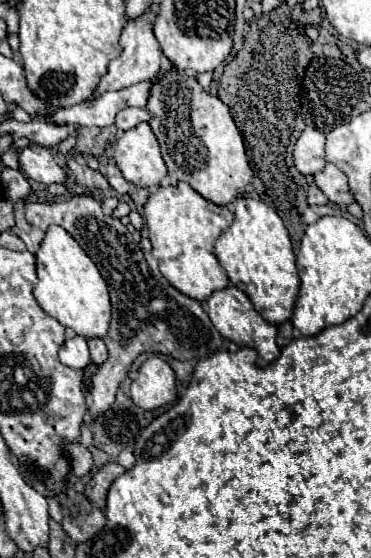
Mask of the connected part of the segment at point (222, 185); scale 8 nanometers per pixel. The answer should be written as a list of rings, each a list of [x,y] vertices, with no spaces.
[[[170,68],[156,76],[148,100],[148,112],[154,116],[154,134],[168,166],[170,184],[186,182],[196,188],[200,196],[220,206],[226,206],[232,198],[244,194],[254,174],[246,156],[244,140],[228,106],[220,98],[202,90],[194,76]]]

